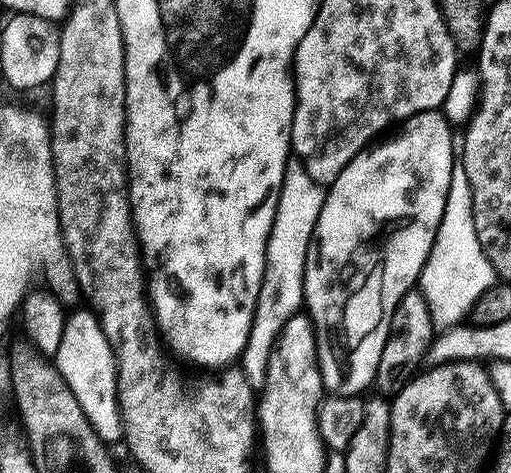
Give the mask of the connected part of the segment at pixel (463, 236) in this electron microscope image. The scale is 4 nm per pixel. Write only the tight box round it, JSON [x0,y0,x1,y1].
[419,162,494,330]

